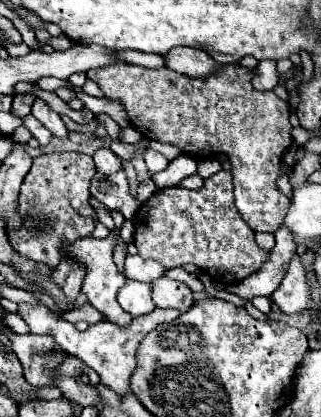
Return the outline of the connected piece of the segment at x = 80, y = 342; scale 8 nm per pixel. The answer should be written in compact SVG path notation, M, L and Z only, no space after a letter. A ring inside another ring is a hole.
M19 304L21 308L21 318L29 324L31 328L31 334L51 334L55 338L55 342L67 352L67 354L73 354L73 356L79 356L89 368L93 368L99 378L101 378L101 384L111 388L113 392L117 394L123 394L127 396L131 392L129 388L129 380L131 380L131 374L137 366L137 360L135 360L135 352L137 352L137 346L139 342L151 332L155 330L159 324L165 324L165 322L171 322L179 316L177 310L163 310L163 308L155 308L153 312L145 314L145 316L137 316L133 318L133 322L125 328L119 328L111 322L97 322L93 326L89 326L87 330L79 332L71 322L67 320L57 320L55 314L45 308L45 306L27 306L27 304Z

